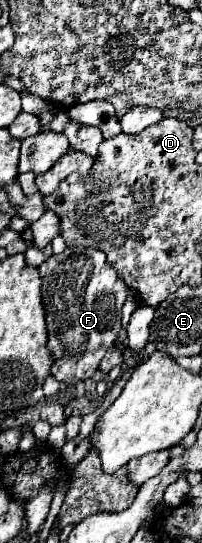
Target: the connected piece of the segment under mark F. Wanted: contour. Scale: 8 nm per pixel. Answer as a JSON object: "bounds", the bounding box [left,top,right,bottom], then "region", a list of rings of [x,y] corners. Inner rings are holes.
{"bounds":[39,248,127,384],"region":[[[65,248],[61,254],[51,256],[47,262],[39,266],[39,274],[43,280],[41,286],[41,298],[43,298],[43,310],[47,320],[47,332],[49,342],[47,350],[53,354],[53,366],[51,376],[59,380],[61,384],[71,384],[73,380],[89,380],[97,368],[105,352],[113,346],[119,330],[121,330],[121,306],[127,298],[127,284],[115,274],[115,268],[107,264],[105,252],[93,250],[93,248]]]}

